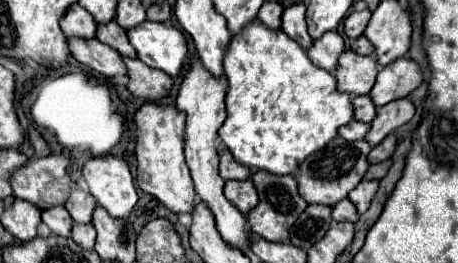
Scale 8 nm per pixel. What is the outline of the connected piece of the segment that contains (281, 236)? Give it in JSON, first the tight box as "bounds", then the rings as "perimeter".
{"bounds":[248,172,308,242],"perimeter":[[[254,172],[252,182],[260,196],[260,204],[248,214],[252,232],[268,242],[286,242],[292,224],[308,208],[308,202],[298,192],[298,182],[294,180],[294,176],[274,176],[270,172]]]}

